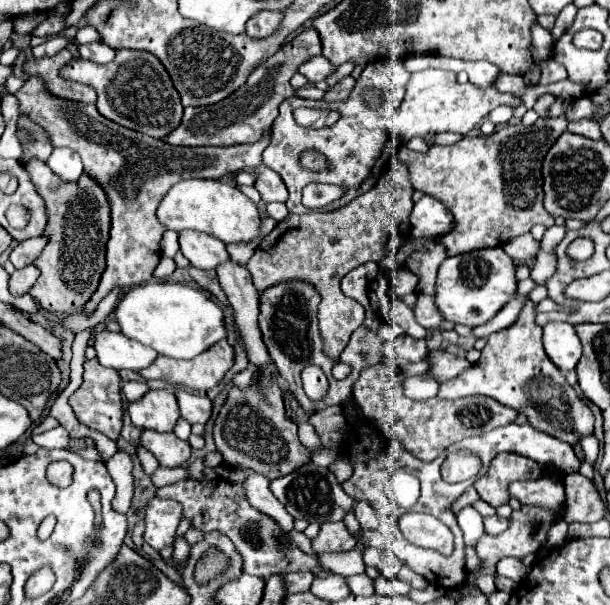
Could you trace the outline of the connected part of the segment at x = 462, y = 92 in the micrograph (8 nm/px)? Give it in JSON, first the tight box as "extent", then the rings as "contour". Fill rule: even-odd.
{"extent":[390,71,523,142],"contour":[[[418,71],[410,75],[410,81],[406,85],[406,97],[400,105],[398,113],[390,119],[390,127],[396,129],[396,133],[402,137],[403,142],[413,137],[424,137],[430,131],[442,133],[468,133],[478,123],[486,119],[486,115],[496,109],[498,105],[508,105],[517,108],[523,105],[521,99],[509,93],[498,93],[494,89],[480,89],[472,83],[460,85],[456,81],[456,75],[452,71]]]}

